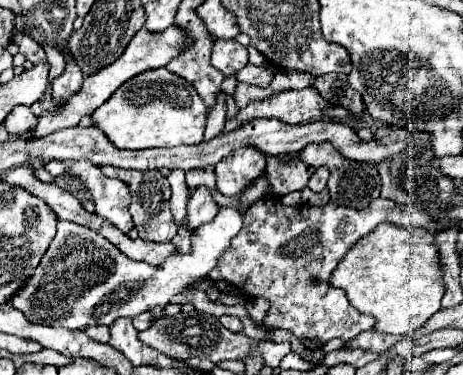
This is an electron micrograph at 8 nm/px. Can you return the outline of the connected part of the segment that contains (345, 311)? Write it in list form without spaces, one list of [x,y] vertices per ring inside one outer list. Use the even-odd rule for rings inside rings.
[[[268,196],[264,200],[258,200],[246,210],[244,216],[244,226],[242,232],[234,238],[234,244],[222,254],[222,260],[218,260],[214,272],[210,272],[210,280],[226,280],[232,284],[240,296],[248,300],[256,298],[266,298],[270,308],[264,318],[264,326],[270,330],[288,330],[292,332],[298,340],[308,340],[312,346],[322,346],[324,342],[332,338],[340,340],[350,340],[358,336],[358,332],[370,330],[374,326],[374,318],[358,312],[356,308],[350,306],[346,300],[346,294],[338,288],[332,288],[328,278],[332,270],[338,266],[338,262],[346,256],[346,252],[366,234],[370,234],[380,222],[390,222],[406,228],[438,228],[438,220],[432,220],[426,212],[416,210],[412,206],[396,204],[392,200],[378,200],[378,206],[368,206],[366,210],[354,210],[346,206],[336,206],[334,202],[328,202],[324,206],[284,206],[280,198]]]

